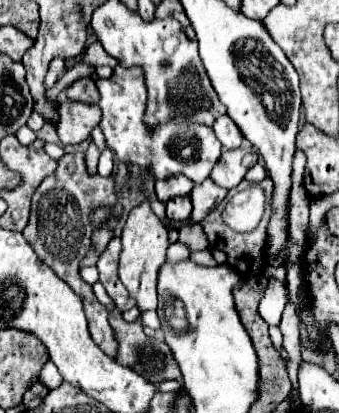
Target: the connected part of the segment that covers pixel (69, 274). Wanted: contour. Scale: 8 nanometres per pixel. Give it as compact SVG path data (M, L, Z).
M66 154L58 160L56 174L44 178L44 182L34 192L30 222L26 226L26 240L38 254L38 258L50 266L84 302L86 318L88 318L88 330L92 340L110 356L116 356L116 340L112 334L112 328L108 324L108 312L100 306L96 300L92 286L86 284L80 278L80 262L86 256L86 252L92 248L92 232L94 224L90 222L90 214L96 208L102 206L114 206L116 204L116 182L112 176L100 176L90 174L86 170L86 154Z

